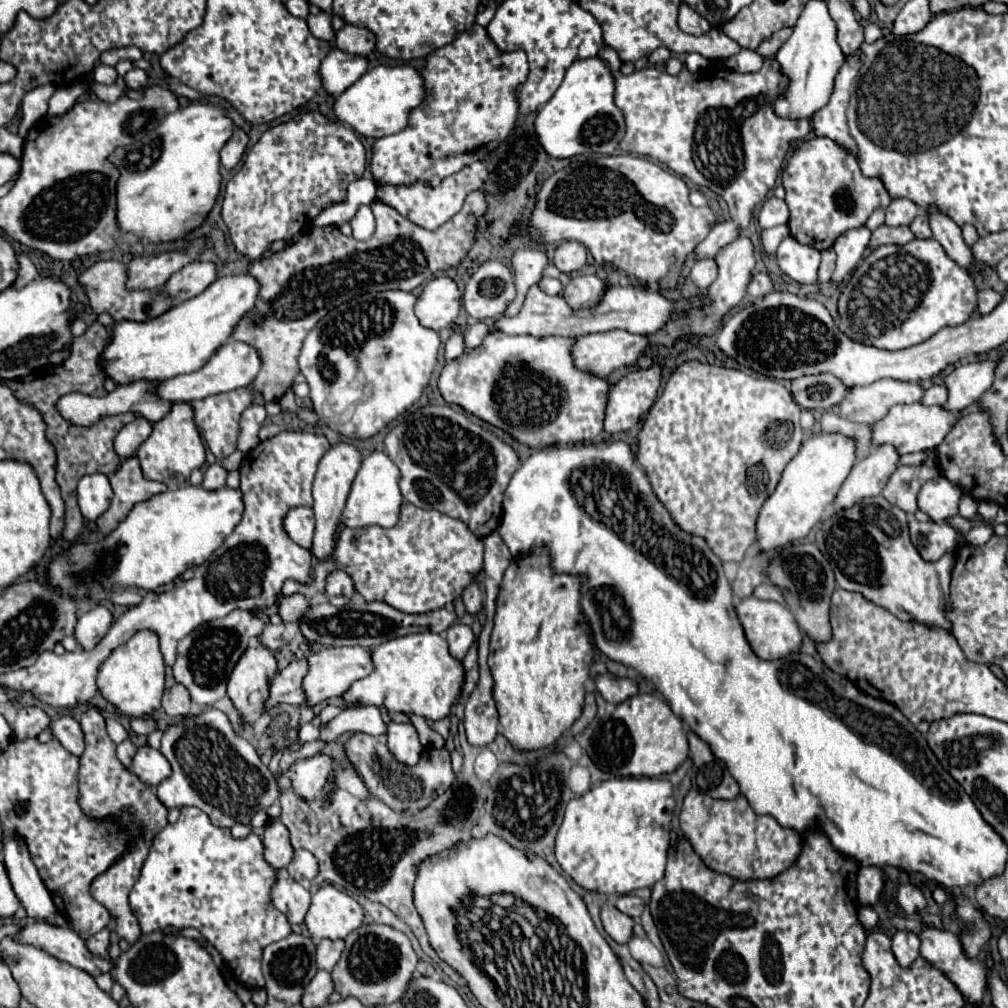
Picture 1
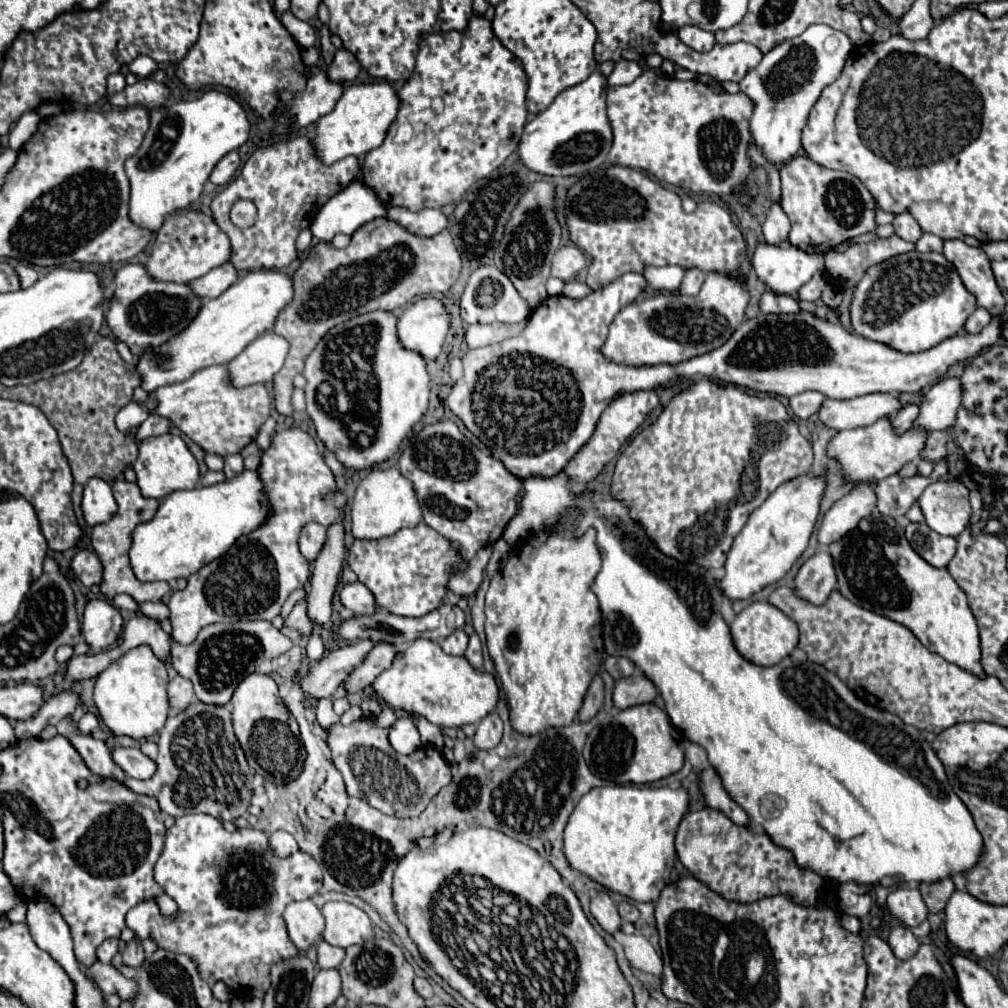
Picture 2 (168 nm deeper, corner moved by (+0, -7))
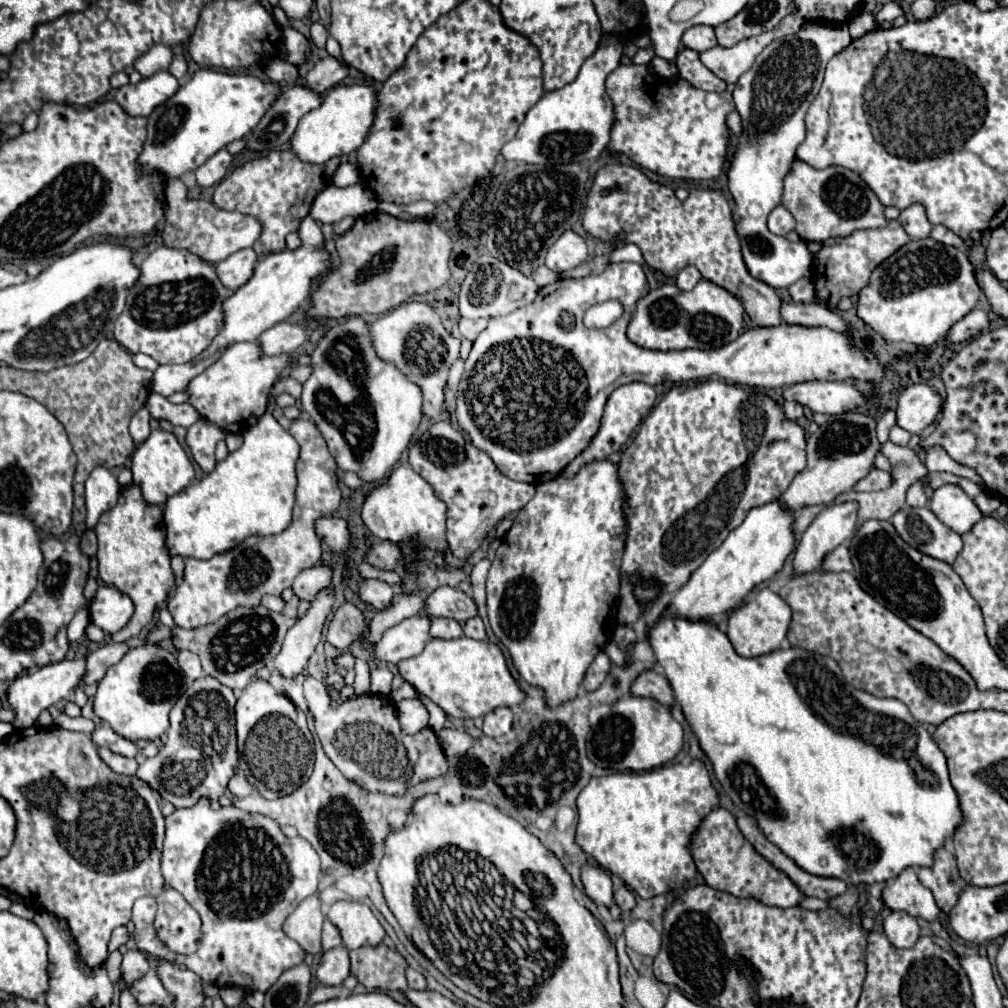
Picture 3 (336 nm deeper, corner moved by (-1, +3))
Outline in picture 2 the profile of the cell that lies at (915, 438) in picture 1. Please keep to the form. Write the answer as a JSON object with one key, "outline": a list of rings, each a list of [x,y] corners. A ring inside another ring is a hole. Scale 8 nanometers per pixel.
{"outline":[[[881,418],[871,426],[865,428],[853,428],[853,430],[841,430],[831,440],[827,454],[837,458],[845,470],[845,474],[853,482],[873,480],[879,482],[891,474],[897,474],[907,462],[917,462],[919,454],[923,452],[923,446],[927,444],[927,430],[919,430],[919,426],[909,428],[901,434],[895,432],[889,418]]]}

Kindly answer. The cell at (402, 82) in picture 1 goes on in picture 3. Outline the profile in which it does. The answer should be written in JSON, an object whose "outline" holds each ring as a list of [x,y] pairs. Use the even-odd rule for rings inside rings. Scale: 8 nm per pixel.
{"outline":[[[350,84],[350,86],[332,88],[326,94],[326,98],[322,98],[320,108],[308,112],[300,120],[290,140],[290,150],[300,160],[310,162],[310,164],[324,164],[334,156],[356,152],[368,134],[376,106],[378,106],[378,100],[372,86]]]}

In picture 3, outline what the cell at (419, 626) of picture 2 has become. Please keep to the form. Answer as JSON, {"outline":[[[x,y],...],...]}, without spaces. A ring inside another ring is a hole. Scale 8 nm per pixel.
{"outline":[[[440,586],[432,594],[428,594],[424,614],[428,614],[430,618],[444,616],[444,618],[454,618],[458,622],[464,622],[468,618],[478,616],[478,608],[474,598],[470,598],[468,594],[450,586]]]}

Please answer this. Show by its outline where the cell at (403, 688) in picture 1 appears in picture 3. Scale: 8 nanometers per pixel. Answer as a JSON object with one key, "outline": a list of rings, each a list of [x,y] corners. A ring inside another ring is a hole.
{"outline":[[[466,636],[456,640],[432,638],[422,654],[398,662],[398,672],[420,694],[436,702],[446,712],[446,716],[476,718],[486,716],[498,706],[516,706],[524,702],[526,694],[504,662],[506,658],[500,646],[488,640],[472,640]]]}

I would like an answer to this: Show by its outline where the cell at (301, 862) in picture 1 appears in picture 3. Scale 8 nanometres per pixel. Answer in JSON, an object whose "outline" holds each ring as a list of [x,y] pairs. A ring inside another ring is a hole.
{"outline":[[[202,798],[196,806],[192,808],[182,808],[182,810],[176,810],[174,814],[170,814],[166,818],[166,838],[164,838],[164,850],[162,850],[162,876],[164,880],[174,886],[174,890],[180,890],[186,898],[186,902],[198,910],[200,918],[202,918],[202,942],[200,942],[200,950],[192,956],[178,956],[174,952],[170,952],[156,936],[156,930],[154,930],[154,898],[140,898],[136,902],[136,908],[132,908],[132,922],[136,924],[136,948],[144,954],[150,954],[150,956],[158,956],[162,960],[170,960],[170,962],[176,962],[176,964],[186,964],[188,970],[192,970],[194,974],[198,974],[202,978],[202,982],[216,982],[218,988],[222,986],[240,986],[240,988],[246,988],[250,992],[258,990],[258,992],[268,992],[268,988],[280,978],[280,974],[288,968],[294,968],[296,964],[300,964],[304,960],[304,950],[284,934],[282,930],[282,924],[284,920],[288,918],[288,914],[296,908],[296,904],[300,904],[300,900],[312,896],[318,892],[318,880],[320,880],[320,858],[316,854],[316,850],[312,848],[312,844],[308,844],[308,840],[296,836],[296,838],[288,838],[282,834],[280,826],[272,820],[272,818],[266,818],[266,816],[260,816],[256,814],[256,828],[254,828],[254,820],[248,812],[236,808],[236,806],[222,806],[220,810],[212,810],[210,808],[210,802],[206,798]]]}

